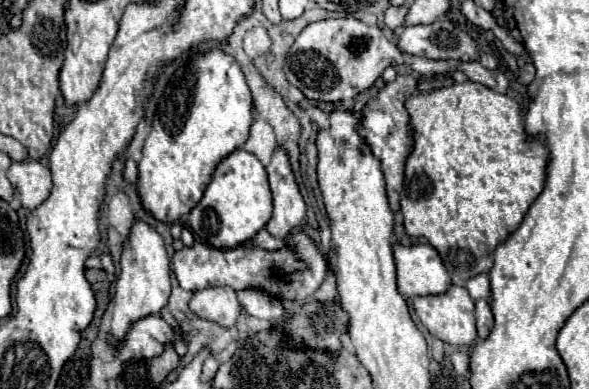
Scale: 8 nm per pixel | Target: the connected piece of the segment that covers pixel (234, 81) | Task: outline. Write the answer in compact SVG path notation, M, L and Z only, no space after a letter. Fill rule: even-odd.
M222 48L192 54L188 64L180 66L166 84L152 120L152 132L144 142L144 156L138 162L138 194L144 208L162 222L174 222L188 214L202 198L216 166L248 140L254 122L252 112L252 94L234 56L226 54Z

